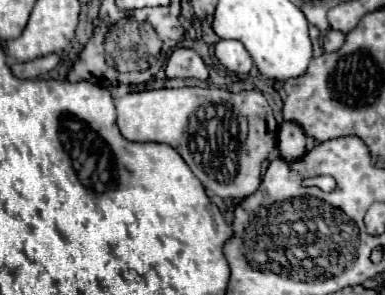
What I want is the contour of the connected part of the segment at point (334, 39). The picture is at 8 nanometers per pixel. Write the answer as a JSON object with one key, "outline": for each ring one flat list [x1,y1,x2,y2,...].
{"outline":[[329,30,329,32,325,34,325,38,323,38,323,48,325,48,325,52,339,50,341,44,343,44,343,40,345,40,345,34,343,34,343,32,339,32,339,30]]}

